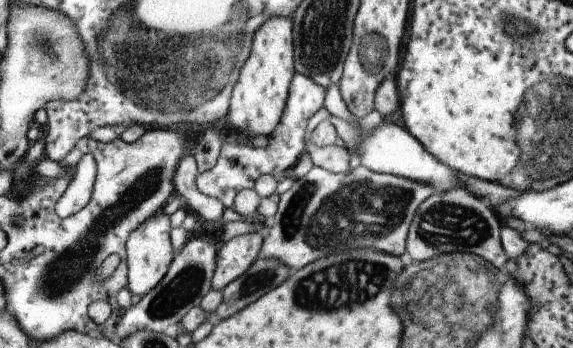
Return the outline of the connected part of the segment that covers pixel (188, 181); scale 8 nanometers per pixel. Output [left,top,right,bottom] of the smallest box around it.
[171,155,227,255]

